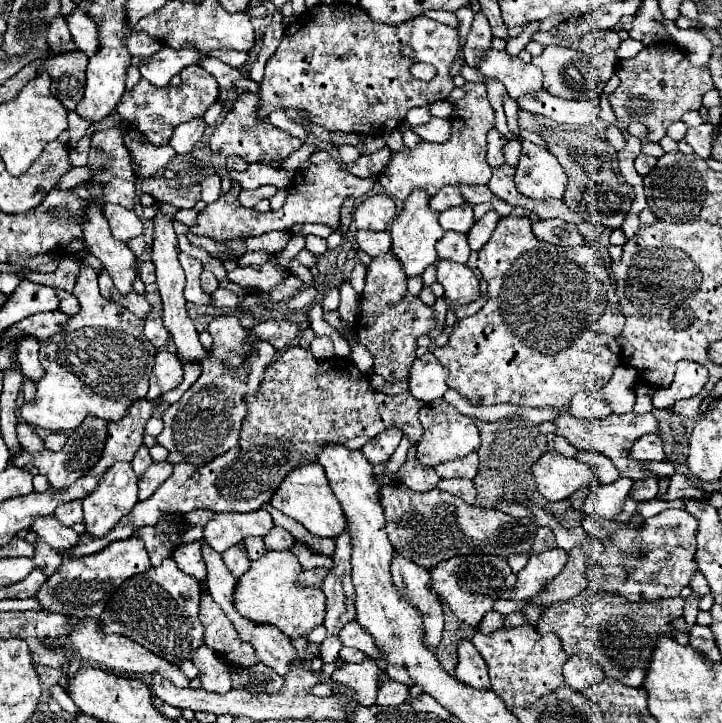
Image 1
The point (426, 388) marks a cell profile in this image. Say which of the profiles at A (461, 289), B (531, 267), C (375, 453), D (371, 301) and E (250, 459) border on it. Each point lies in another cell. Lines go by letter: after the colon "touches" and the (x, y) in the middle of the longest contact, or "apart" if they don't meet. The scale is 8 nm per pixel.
A: apart
B: touches (444, 366)
C: apart
D: touches (410, 367)
E: touches (415, 397)

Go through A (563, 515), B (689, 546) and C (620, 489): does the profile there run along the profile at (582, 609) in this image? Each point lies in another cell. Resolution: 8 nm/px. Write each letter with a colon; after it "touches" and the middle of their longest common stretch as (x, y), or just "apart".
A: apart
B: touches (629, 599)
C: apart

